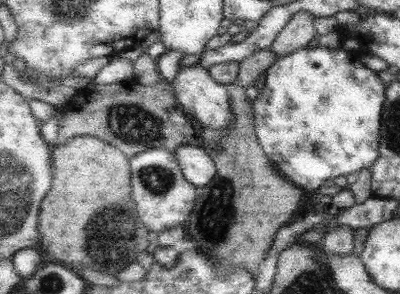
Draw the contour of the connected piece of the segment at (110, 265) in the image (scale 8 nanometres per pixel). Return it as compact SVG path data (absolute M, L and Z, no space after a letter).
M90 135L77 136L65 145L58 144L57 146L52 147L52 154L53 164L57 166L57 182L53 182L53 190L49 192L49 196L45 197L44 202L41 205L41 220L39 226L39 228L41 228L40 248L47 252L53 261L69 266L79 273L82 268L91 268L105 272L109 275L116 275L119 274L121 270L125 271L125 269L129 269L132 264L136 264L137 254L143 252L143 250L147 251L152 235L147 229L147 226L145 226L145 223L141 220L139 212L137 212L137 206L135 206L135 201L133 200L134 196L131 196L131 194L133 194L133 189L130 158L116 146L109 145L109 142L104 142L99 138Z

